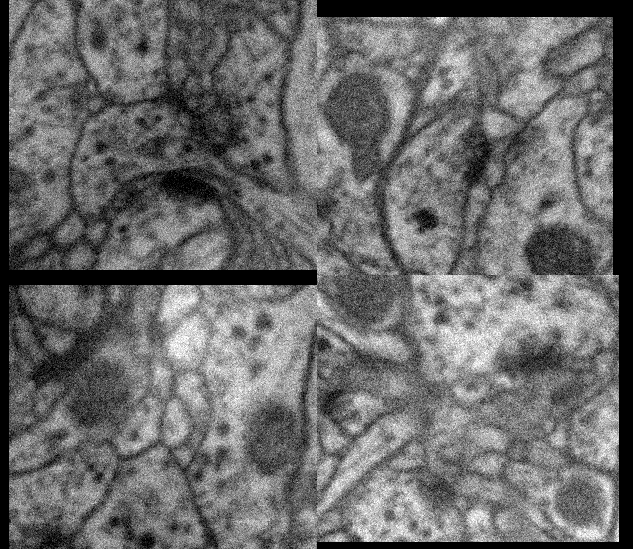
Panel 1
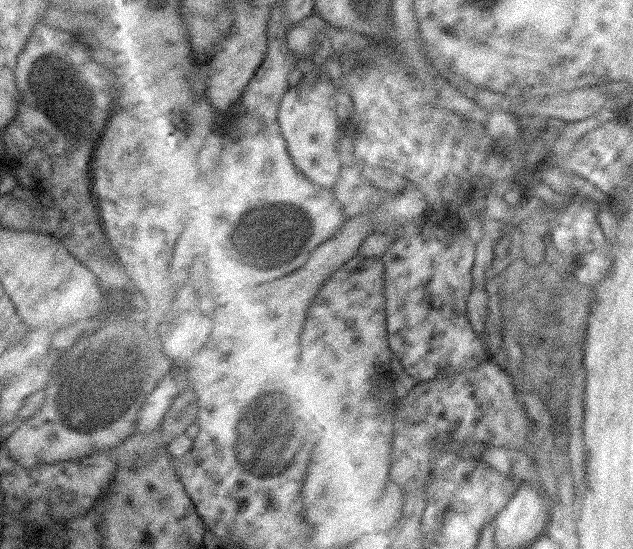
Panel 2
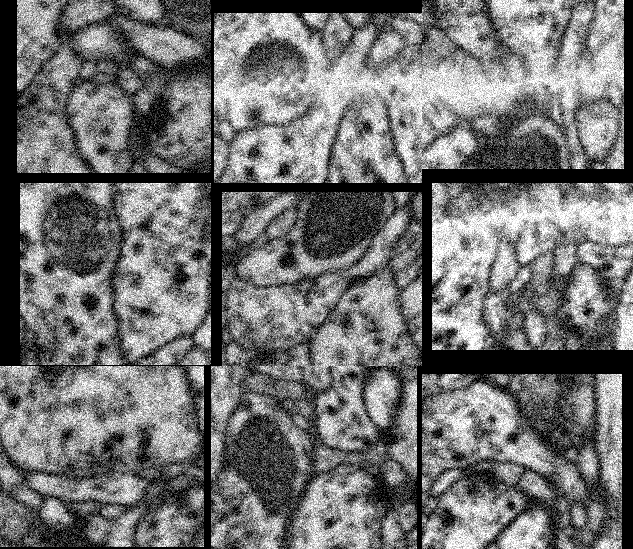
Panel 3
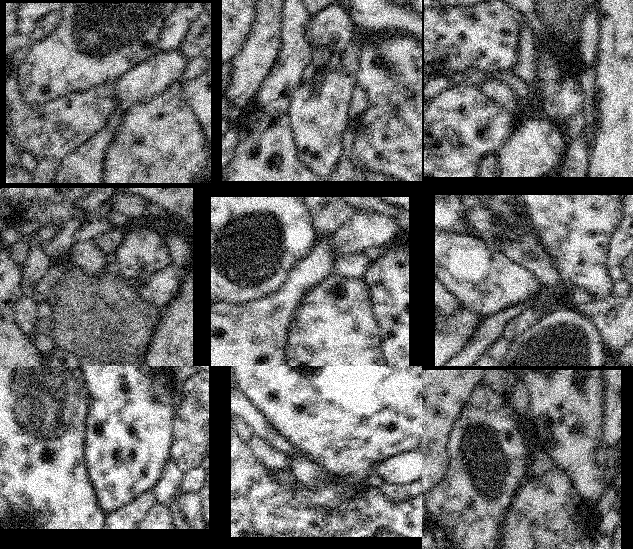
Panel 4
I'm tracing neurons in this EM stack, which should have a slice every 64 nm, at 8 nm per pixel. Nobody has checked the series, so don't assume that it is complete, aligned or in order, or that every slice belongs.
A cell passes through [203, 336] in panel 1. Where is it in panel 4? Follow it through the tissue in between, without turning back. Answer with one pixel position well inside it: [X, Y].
[619, 319]

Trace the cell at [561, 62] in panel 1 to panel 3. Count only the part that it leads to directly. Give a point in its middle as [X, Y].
[90, 5]

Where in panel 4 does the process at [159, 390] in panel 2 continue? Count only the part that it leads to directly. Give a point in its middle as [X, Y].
[191, 7]

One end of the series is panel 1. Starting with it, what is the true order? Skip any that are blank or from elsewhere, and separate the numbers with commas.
1, 3, 2, 4

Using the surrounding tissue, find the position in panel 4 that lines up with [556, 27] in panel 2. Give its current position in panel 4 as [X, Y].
[372, 397]

